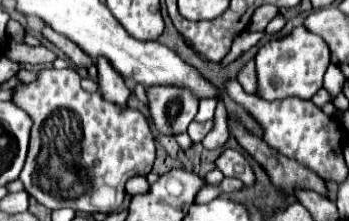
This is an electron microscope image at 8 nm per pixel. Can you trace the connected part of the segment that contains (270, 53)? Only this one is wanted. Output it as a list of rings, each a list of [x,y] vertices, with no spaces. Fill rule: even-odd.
[[[295,27],[289,35],[281,39],[267,41],[255,57],[257,69],[257,97],[273,101],[283,97],[311,99],[317,89],[323,85],[323,75],[329,65],[329,47],[319,37],[313,35],[307,27]]]

